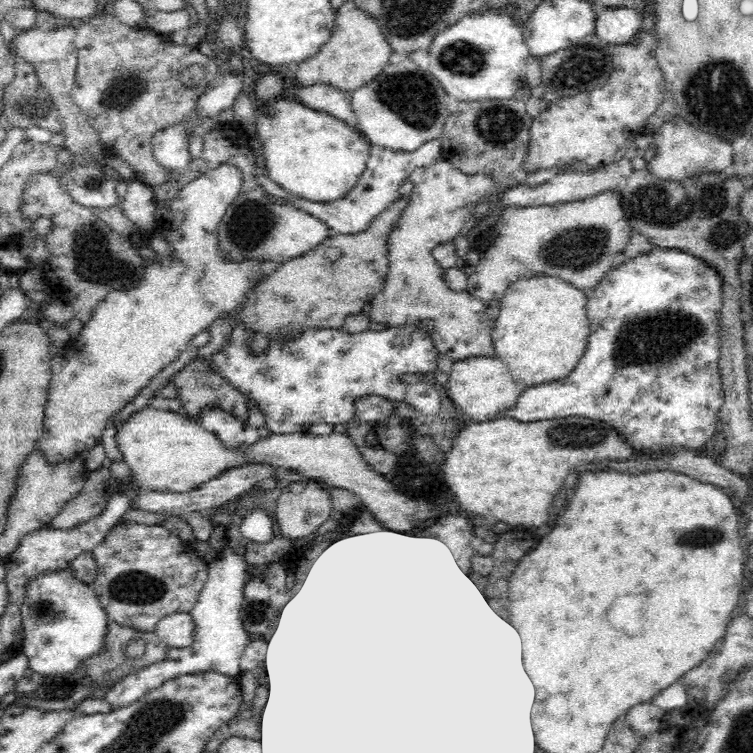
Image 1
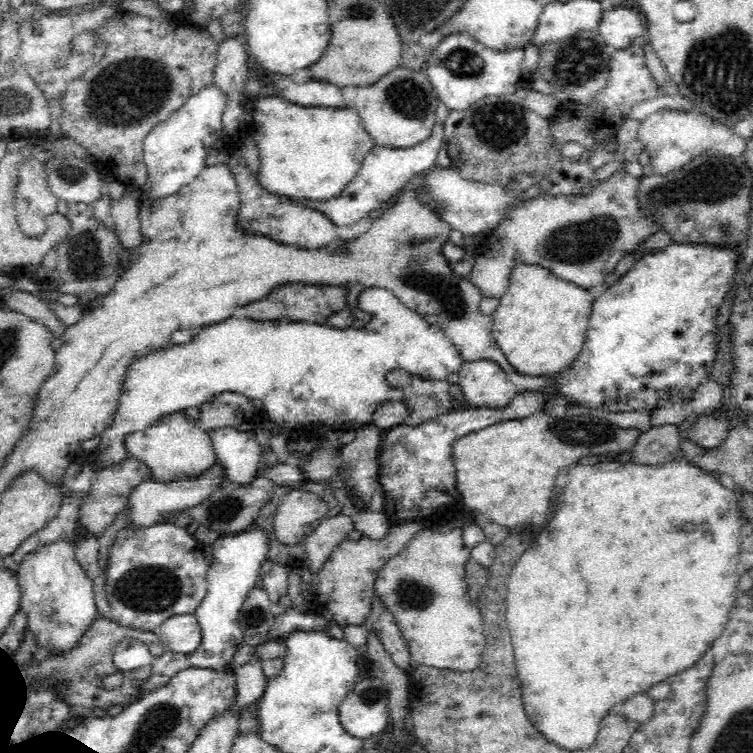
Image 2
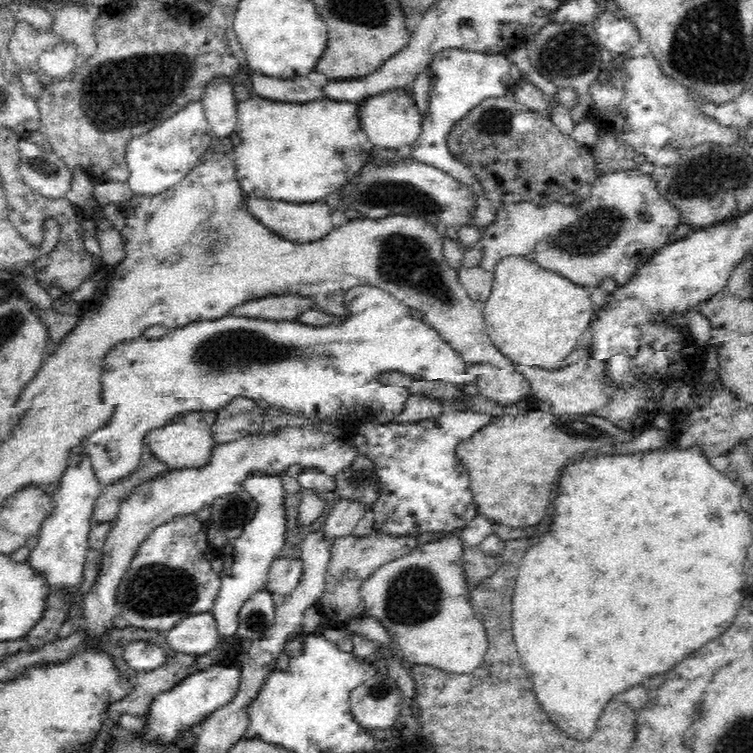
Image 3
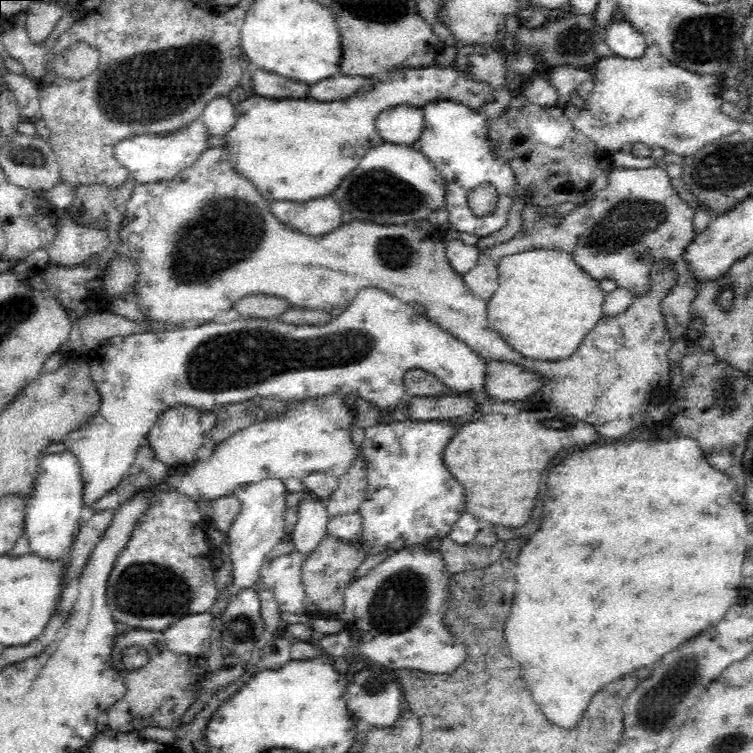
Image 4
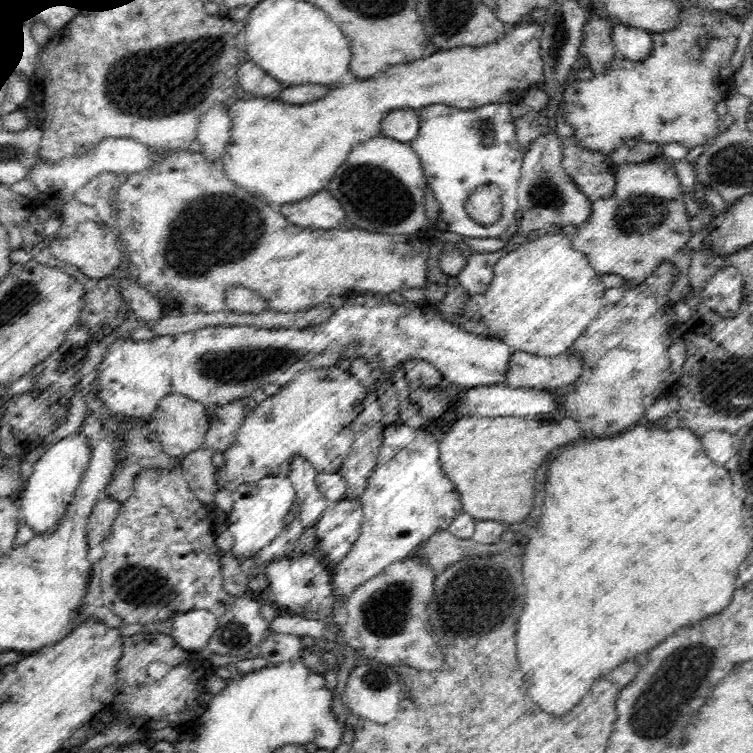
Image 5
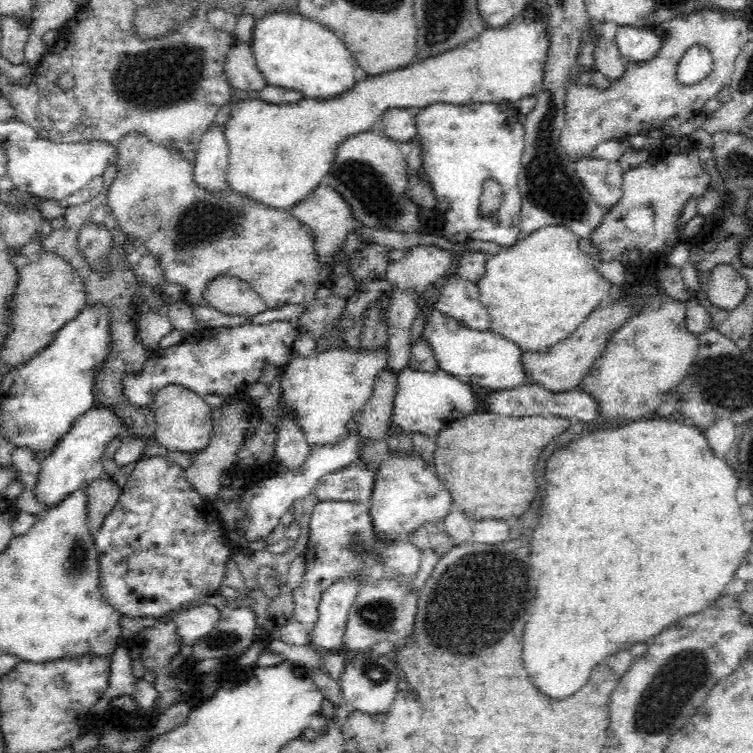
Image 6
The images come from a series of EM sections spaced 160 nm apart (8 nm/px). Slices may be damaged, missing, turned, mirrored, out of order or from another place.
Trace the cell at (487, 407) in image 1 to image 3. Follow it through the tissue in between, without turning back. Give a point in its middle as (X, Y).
(499, 382)

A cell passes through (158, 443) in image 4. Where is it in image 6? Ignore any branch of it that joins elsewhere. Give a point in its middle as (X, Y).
(184, 423)

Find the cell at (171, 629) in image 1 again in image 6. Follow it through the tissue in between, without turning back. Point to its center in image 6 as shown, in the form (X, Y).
(192, 625)

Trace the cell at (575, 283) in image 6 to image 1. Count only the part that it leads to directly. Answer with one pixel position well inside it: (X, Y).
(542, 331)

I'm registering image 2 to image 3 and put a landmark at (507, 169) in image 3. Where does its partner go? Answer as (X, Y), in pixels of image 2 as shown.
(514, 168)

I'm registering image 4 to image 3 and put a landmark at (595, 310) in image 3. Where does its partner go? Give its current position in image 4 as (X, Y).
(602, 309)

